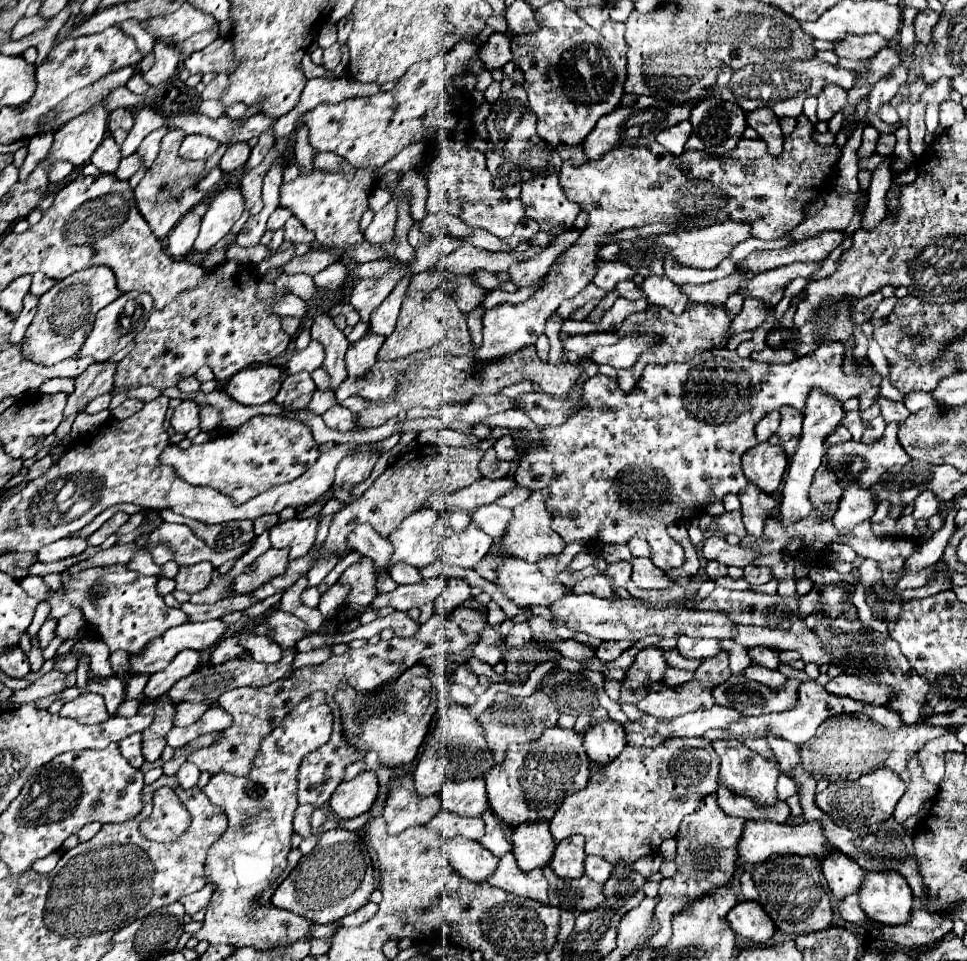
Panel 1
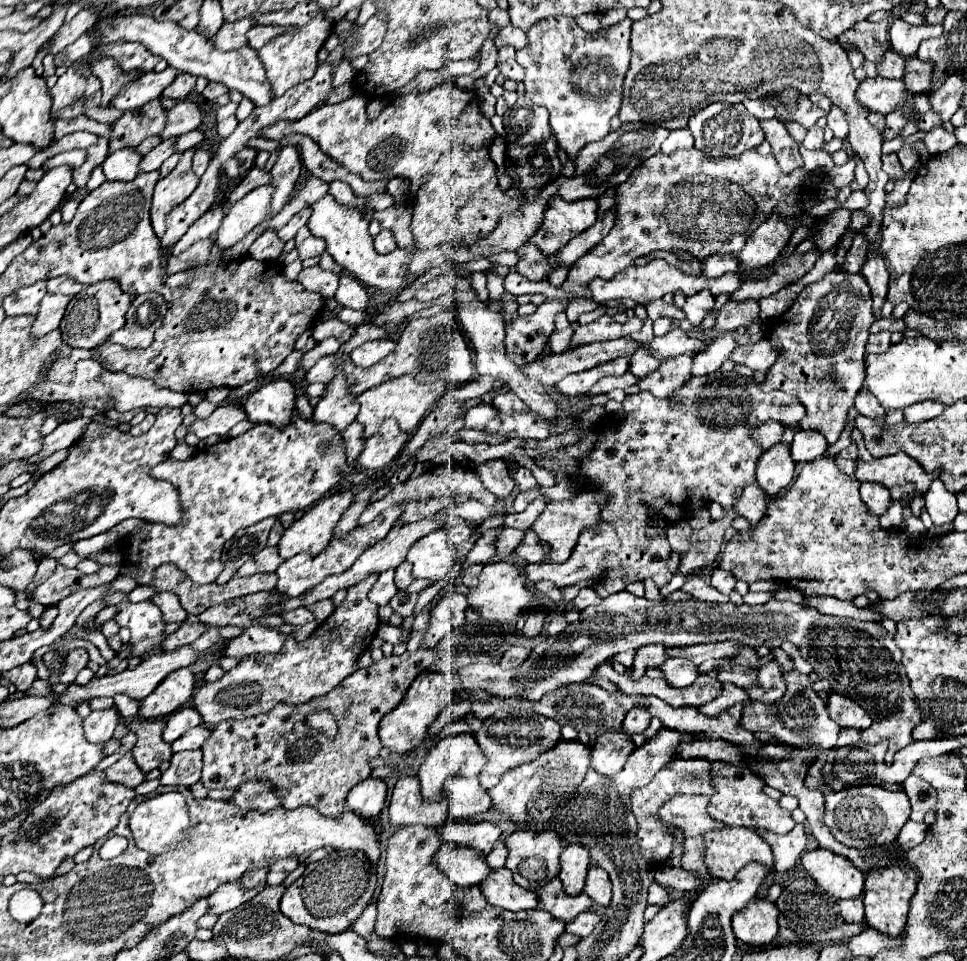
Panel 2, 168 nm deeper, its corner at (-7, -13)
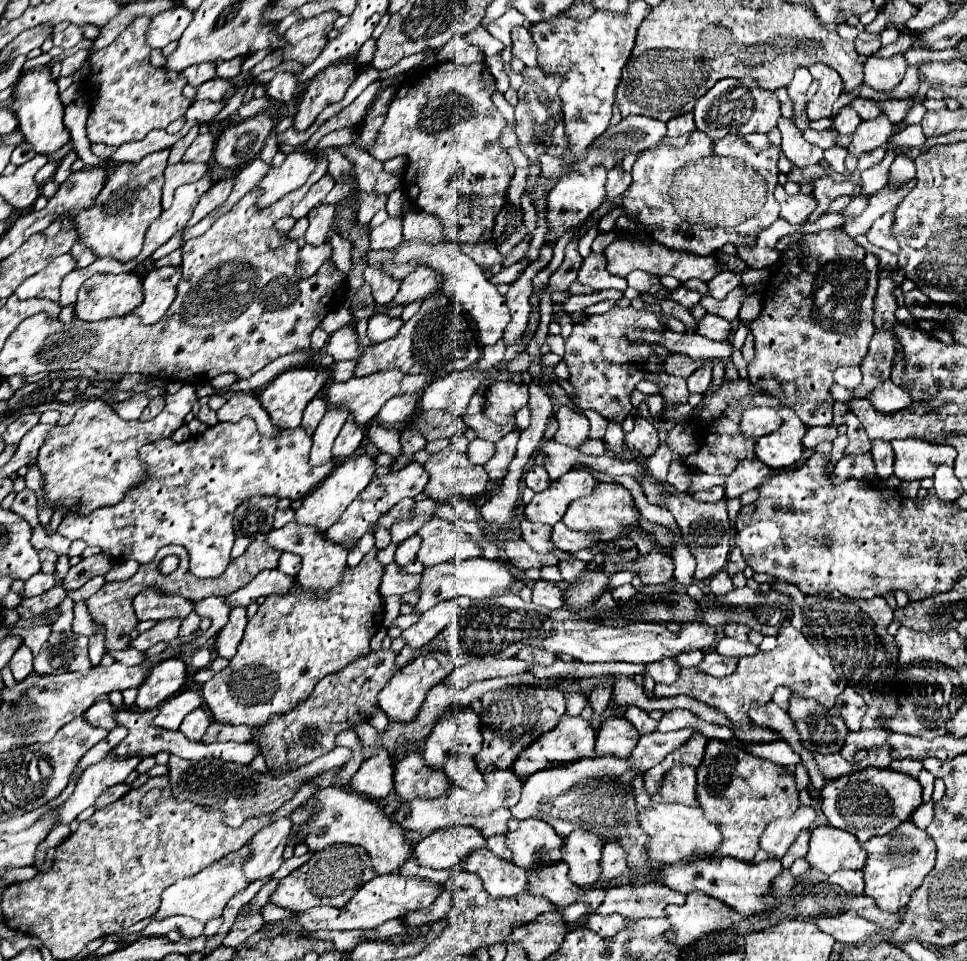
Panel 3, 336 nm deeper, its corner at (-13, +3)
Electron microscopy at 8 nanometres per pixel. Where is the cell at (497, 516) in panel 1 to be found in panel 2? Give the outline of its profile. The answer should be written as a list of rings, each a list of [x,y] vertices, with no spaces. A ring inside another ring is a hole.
[[[529,528],[523,536],[523,540],[519,542],[519,546],[515,548],[515,556],[523,558],[525,562],[543,562],[547,550],[549,548],[543,548],[543,544],[539,544],[535,532]]]

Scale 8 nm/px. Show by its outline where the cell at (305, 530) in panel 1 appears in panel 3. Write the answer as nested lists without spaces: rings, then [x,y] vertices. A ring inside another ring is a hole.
[[[363,454],[363,456],[353,456],[345,462],[341,462],[313,492],[309,492],[305,498],[303,498],[303,504],[301,508],[295,512],[295,520],[299,524],[311,524],[311,526],[317,526],[319,530],[325,532],[325,528],[333,526],[341,514],[347,510],[347,506],[367,488],[369,480],[375,476],[375,458]]]

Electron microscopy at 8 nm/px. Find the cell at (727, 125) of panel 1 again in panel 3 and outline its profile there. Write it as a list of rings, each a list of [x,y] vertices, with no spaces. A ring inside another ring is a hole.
[[[751,76],[719,80],[705,96],[701,96],[695,102],[693,114],[695,114],[697,130],[703,130],[715,138],[721,138],[727,134],[769,132],[777,126],[777,120],[781,116],[777,94],[761,88],[757,80],[753,80]]]

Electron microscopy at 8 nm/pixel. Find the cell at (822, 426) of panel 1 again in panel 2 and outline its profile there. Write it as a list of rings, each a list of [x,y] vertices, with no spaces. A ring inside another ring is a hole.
[[[831,272],[823,280],[809,284],[769,334],[771,344],[779,348],[781,354],[777,362],[767,370],[763,388],[783,390],[797,396],[801,404],[807,408],[807,416],[798,426],[803,430],[821,432],[827,438],[829,446],[833,446],[839,440],[839,434],[847,422],[847,412],[853,406],[855,396],[865,380],[865,344],[869,338],[869,326],[875,322],[871,302],[873,300],[869,286],[859,274]]]

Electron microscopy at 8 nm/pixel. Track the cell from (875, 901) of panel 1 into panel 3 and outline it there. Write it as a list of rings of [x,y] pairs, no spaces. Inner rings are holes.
[[[913,822],[899,824],[889,836],[877,836],[861,844],[867,852],[867,864],[863,868],[865,894],[871,896],[879,908],[887,912],[899,912],[909,904],[913,890],[925,880],[925,876],[935,866],[935,844],[925,830],[919,830]]]

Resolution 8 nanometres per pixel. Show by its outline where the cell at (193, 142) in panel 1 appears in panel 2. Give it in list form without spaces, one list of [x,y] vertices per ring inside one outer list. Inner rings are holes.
[[[197,148],[195,150],[195,156],[193,156],[193,172],[197,176],[201,176],[207,170],[209,160],[211,160],[211,154],[207,150],[203,150],[203,148]]]

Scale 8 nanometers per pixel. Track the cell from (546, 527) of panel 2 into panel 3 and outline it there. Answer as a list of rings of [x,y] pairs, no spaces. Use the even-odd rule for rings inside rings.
[[[601,482],[591,496],[579,498],[579,500],[569,504],[569,508],[567,508],[565,516],[563,516],[563,524],[567,528],[571,528],[571,530],[583,530],[583,532],[601,530],[601,540],[609,542],[609,540],[615,540],[615,538],[623,536],[621,528],[639,526],[639,518],[641,518],[639,508],[637,508],[631,492],[625,486]]]

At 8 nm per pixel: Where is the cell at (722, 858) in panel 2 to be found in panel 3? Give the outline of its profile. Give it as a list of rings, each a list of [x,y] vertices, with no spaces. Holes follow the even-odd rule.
[[[655,804],[651,808],[639,808],[639,824],[647,834],[647,848],[651,864],[673,864],[677,860],[691,860],[703,856],[715,856],[721,844],[721,832],[711,824],[701,808],[683,804]]]

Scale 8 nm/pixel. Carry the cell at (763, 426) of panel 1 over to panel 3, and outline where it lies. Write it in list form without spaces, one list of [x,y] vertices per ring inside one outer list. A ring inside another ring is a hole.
[[[749,408],[741,414],[739,432],[749,438],[761,438],[775,432],[781,424],[781,416],[775,408]]]

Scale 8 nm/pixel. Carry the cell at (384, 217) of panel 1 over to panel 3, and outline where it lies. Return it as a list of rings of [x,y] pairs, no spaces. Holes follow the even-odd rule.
[[[387,218],[371,230],[371,250],[393,250],[403,240],[401,218]]]

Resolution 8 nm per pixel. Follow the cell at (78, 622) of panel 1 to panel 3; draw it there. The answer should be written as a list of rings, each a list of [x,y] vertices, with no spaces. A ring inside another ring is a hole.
[[[119,560],[113,564],[113,568],[105,574],[107,582],[121,582],[121,580],[129,580],[135,572],[137,572],[139,564],[135,560]]]

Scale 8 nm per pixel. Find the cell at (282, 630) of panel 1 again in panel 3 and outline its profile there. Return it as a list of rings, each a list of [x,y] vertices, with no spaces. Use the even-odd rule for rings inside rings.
[[[233,608],[227,626],[219,632],[217,636],[217,656],[231,660],[237,652],[237,646],[243,638],[243,630],[247,624],[247,616],[245,616],[245,608]]]

